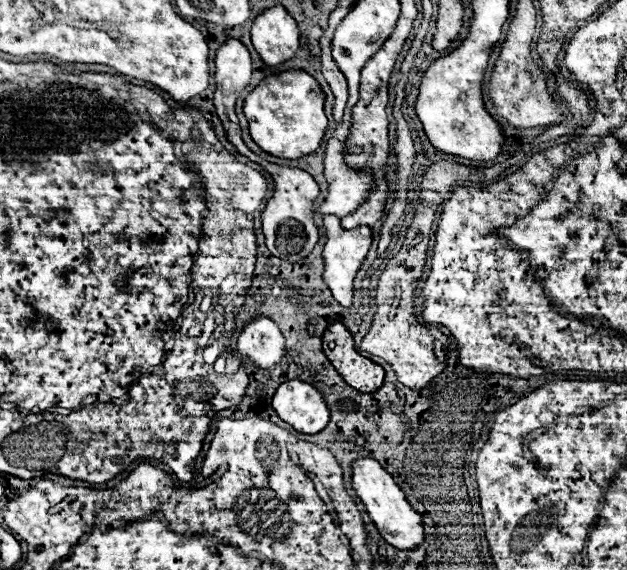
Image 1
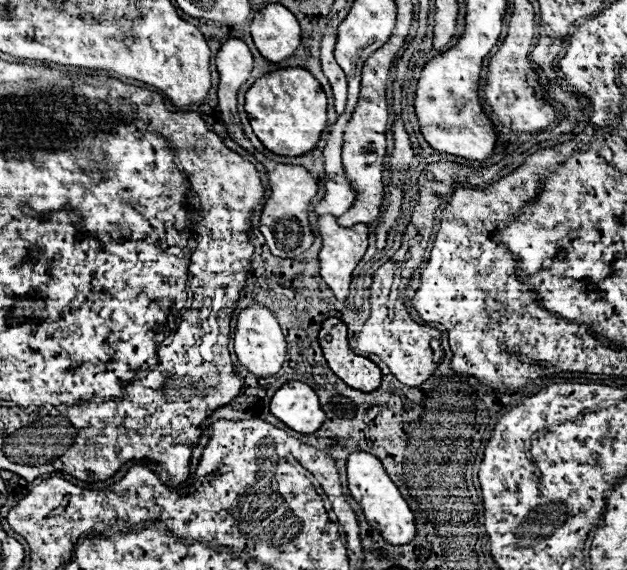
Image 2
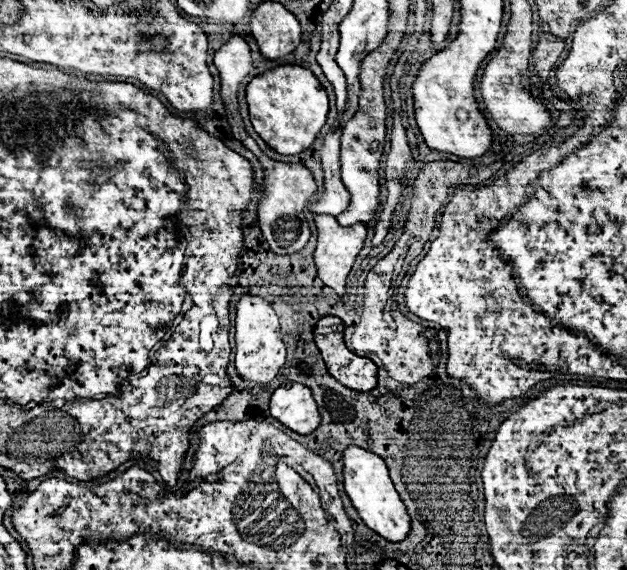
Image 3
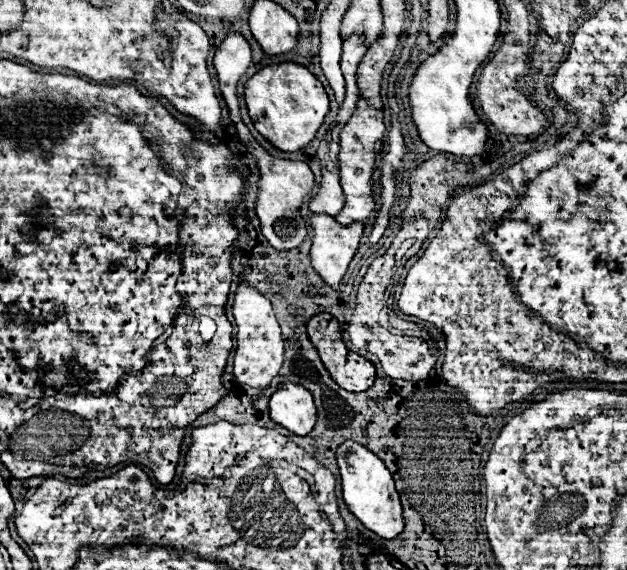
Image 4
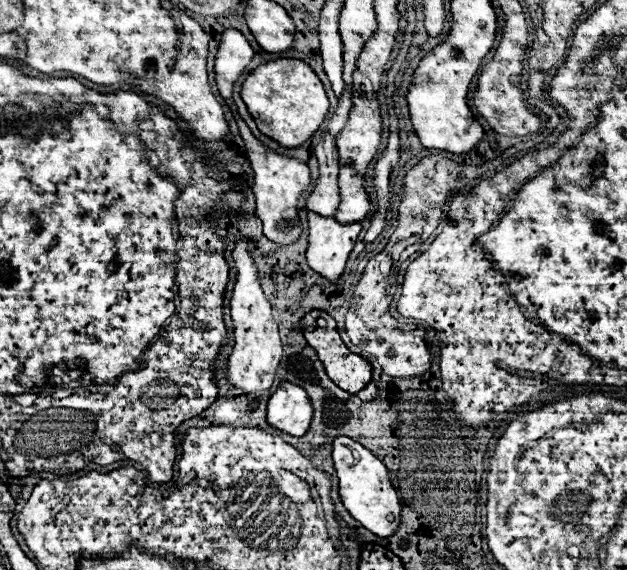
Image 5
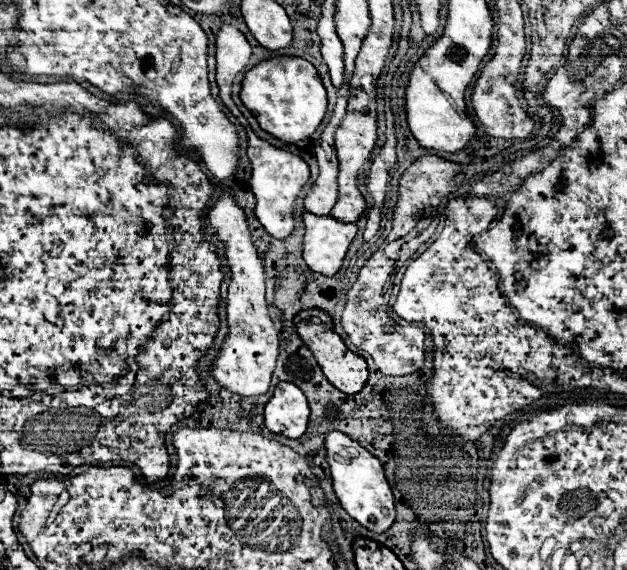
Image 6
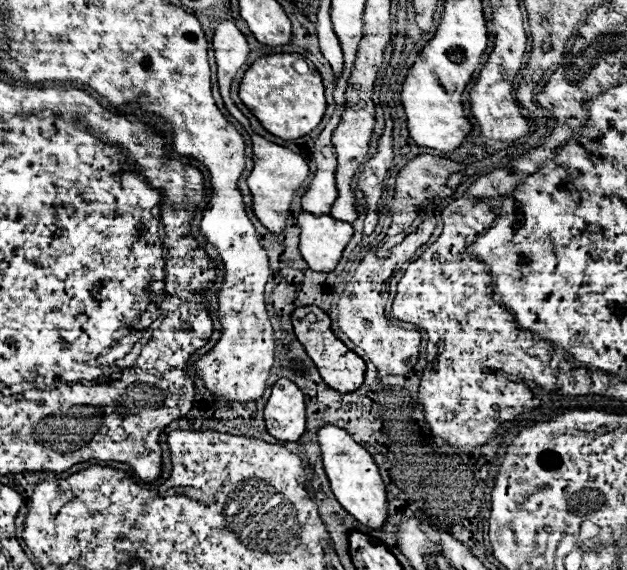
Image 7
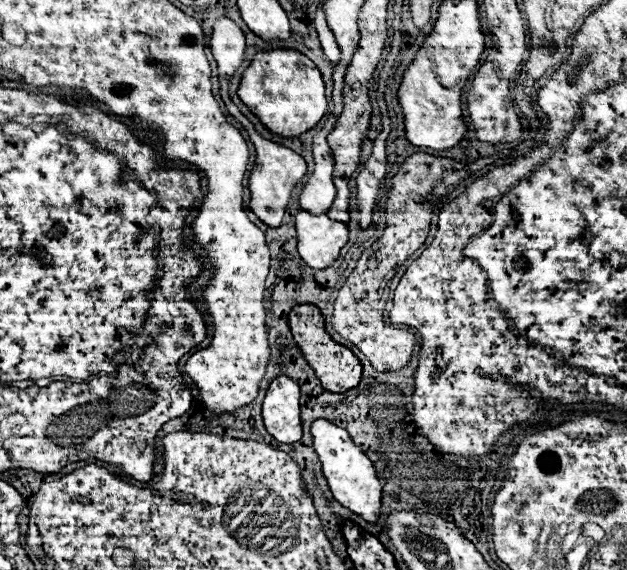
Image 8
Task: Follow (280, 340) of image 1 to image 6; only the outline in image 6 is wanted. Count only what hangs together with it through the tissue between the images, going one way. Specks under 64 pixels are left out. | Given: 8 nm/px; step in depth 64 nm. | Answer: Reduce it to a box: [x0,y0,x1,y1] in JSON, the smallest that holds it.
[206,192,278,396]

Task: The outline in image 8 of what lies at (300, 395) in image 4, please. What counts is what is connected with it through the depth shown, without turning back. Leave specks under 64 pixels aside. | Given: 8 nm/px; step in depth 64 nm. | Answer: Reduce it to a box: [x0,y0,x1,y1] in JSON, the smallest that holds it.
[262,376,302,444]

